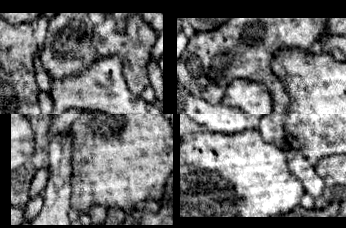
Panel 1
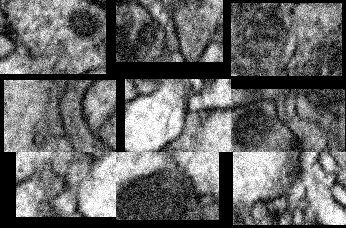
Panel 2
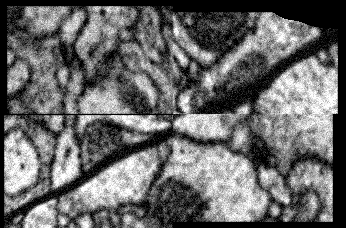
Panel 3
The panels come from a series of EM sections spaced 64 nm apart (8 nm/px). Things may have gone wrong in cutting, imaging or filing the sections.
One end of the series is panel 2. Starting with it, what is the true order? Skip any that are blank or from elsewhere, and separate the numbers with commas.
2, 1, 3

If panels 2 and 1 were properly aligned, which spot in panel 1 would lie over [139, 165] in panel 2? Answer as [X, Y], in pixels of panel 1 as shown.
[212, 157]

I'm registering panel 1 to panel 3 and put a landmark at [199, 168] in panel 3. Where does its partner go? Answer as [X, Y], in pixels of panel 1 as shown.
[223, 157]

